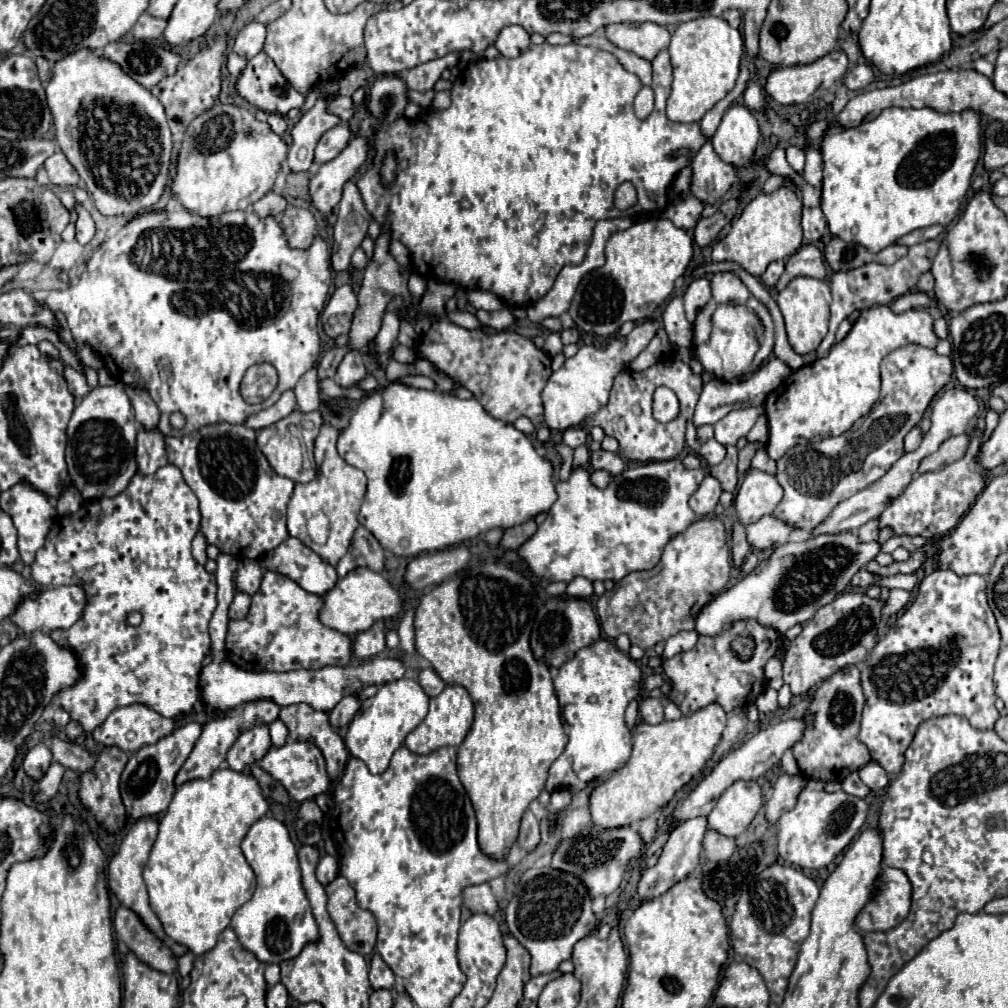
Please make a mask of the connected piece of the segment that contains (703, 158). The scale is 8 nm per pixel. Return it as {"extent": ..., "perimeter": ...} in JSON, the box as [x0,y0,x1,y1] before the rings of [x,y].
{"extent":[690,142,740,206],"perimeter":[[[706,142],[700,152],[692,160],[692,186],[690,194],[700,198],[704,204],[718,206],[724,196],[728,196],[730,188],[738,182],[740,170],[724,160],[714,152],[712,144]]]}

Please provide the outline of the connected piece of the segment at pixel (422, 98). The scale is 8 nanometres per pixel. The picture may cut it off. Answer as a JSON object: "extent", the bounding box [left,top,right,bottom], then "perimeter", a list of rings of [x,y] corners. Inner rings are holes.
{"extent":[408,89,435,107],"perimeter":[[[433,89],[425,93],[408,90],[408,98],[410,98],[410,101],[418,104],[420,107],[430,107],[434,96],[435,91]]]}

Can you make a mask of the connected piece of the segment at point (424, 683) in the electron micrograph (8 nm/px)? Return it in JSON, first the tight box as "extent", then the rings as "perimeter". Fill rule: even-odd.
{"extent":[420,668,446,696],"perimeter":[[[426,668],[420,672],[420,686],[428,696],[438,696],[446,688],[444,680],[440,680],[440,676],[432,668]]]}

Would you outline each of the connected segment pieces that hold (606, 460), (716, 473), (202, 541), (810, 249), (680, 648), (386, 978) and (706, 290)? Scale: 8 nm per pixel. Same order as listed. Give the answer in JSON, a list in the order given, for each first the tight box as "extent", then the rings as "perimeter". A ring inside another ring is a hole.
[{"extent":[590,450,626,476],"perimeter":[[[606,450],[590,452],[590,464],[592,464],[594,470],[600,470],[600,468],[602,468],[602,470],[608,470],[612,476],[618,476],[618,474],[626,468],[624,460],[622,460],[618,454],[606,452]]]},{"extent":[710,446,738,492],"perimeter":[[[728,446],[726,450],[728,450],[726,458],[724,458],[720,464],[712,466],[712,468],[710,468],[710,474],[720,480],[722,488],[724,488],[726,492],[734,492],[734,490],[736,490],[736,484],[738,484],[738,470],[736,470],[738,450],[736,450],[736,446]]]},{"extent":[192,532,208,566],"perimeter":[[[202,532],[196,534],[196,538],[194,538],[194,542],[192,542],[192,552],[194,552],[196,562],[204,566],[206,560],[208,560],[208,556],[206,556],[206,538],[204,538]]]},{"extent":[776,244,826,290],"perimeter":[[[804,244],[798,252],[794,252],[788,262],[782,278],[776,284],[776,290],[782,290],[792,278],[796,276],[810,276],[810,278],[826,278],[826,264],[824,254],[814,244]]]},{"extent":[664,632,698,658],"perimeter":[[[678,632],[676,636],[666,640],[666,648],[664,648],[664,658],[672,658],[676,654],[682,654],[686,650],[690,650],[698,640],[698,632]]]},{"extent":[370,954,394,990],"perimeter":[[[374,954],[372,962],[370,962],[370,986],[374,990],[392,988],[394,986],[394,974],[378,954]]]},{"extent":[684,278,710,322],"perimeter":[[[696,278],[684,292],[684,308],[686,318],[694,322],[698,310],[710,300],[710,282],[706,278]]]}]

